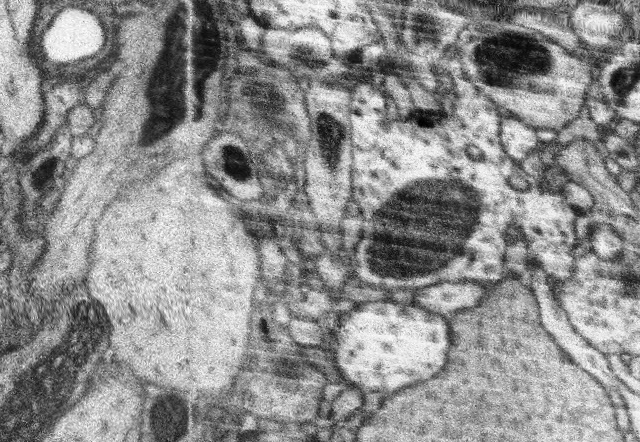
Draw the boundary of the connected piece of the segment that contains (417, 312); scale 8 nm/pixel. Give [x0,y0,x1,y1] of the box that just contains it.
[332,300,453,393]

